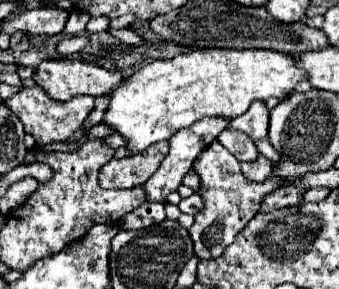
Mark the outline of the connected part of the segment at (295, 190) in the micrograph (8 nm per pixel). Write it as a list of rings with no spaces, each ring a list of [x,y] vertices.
[[[285,186],[285,188],[273,190],[263,198],[259,212],[273,212],[273,210],[279,210],[285,206],[295,206],[295,204],[299,204],[301,196],[303,196],[301,186]]]

